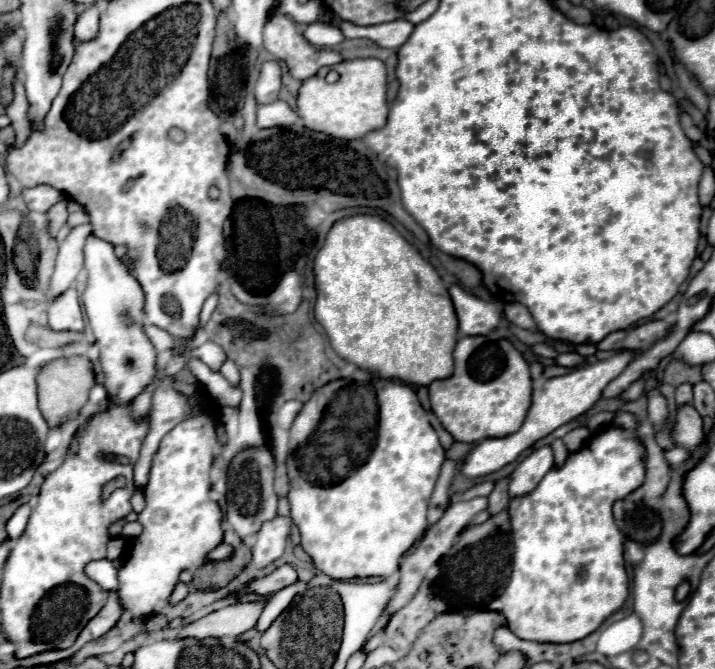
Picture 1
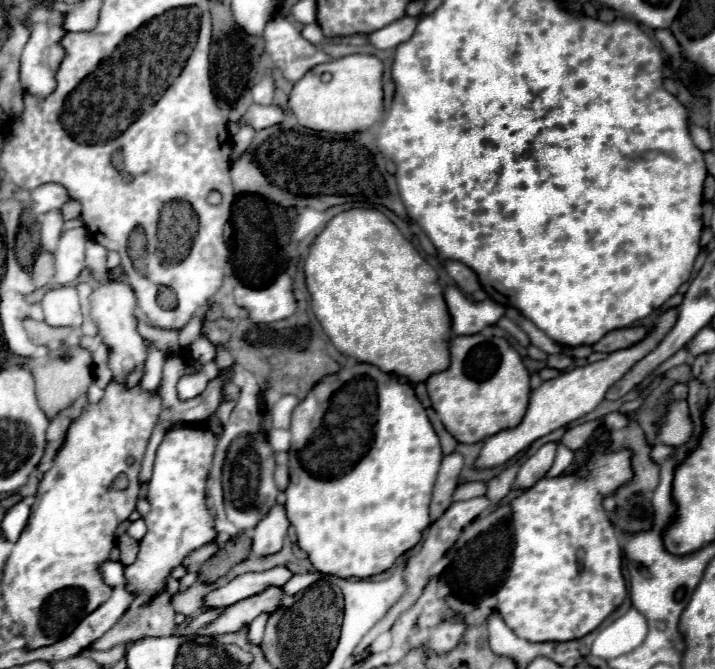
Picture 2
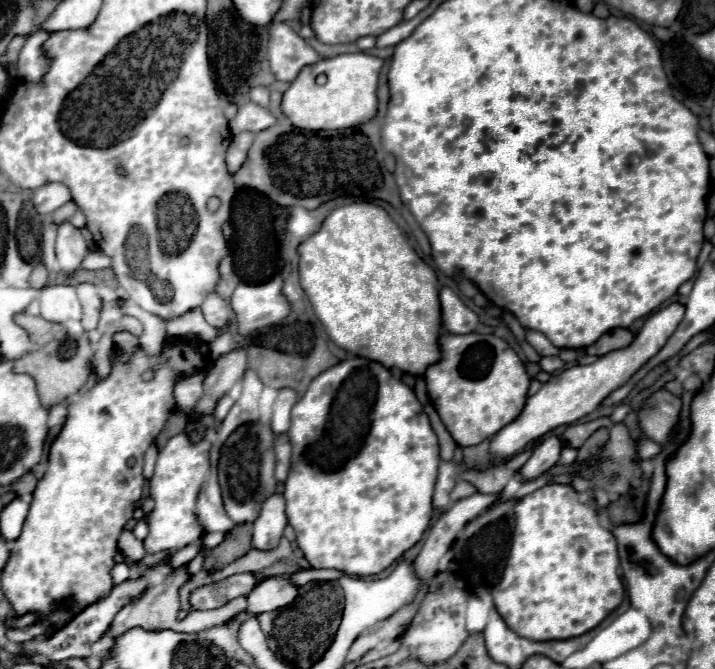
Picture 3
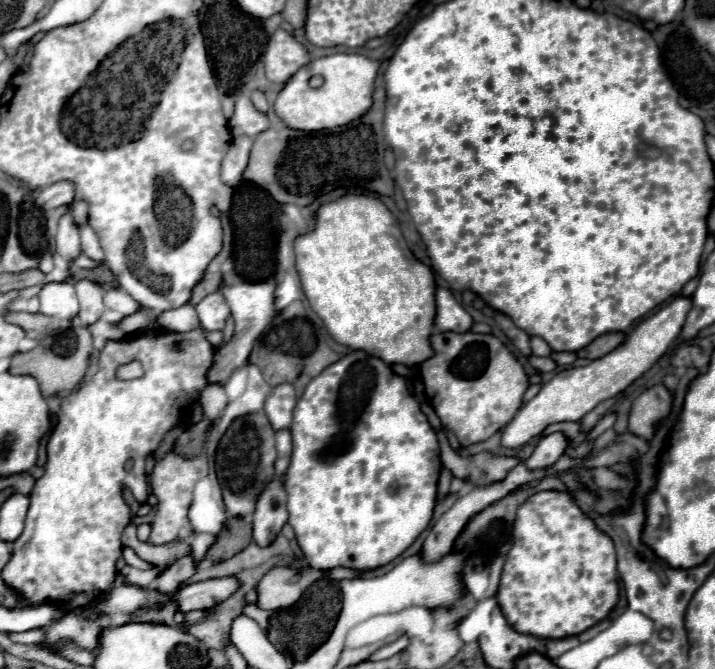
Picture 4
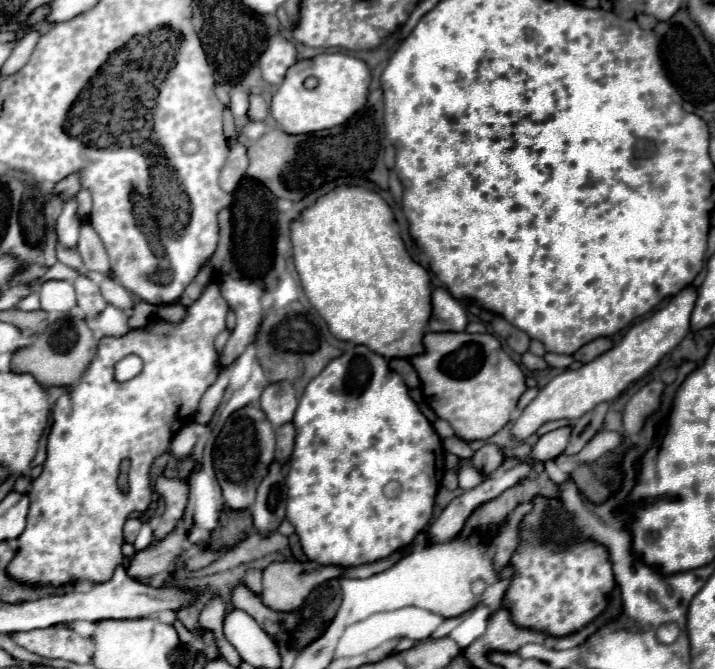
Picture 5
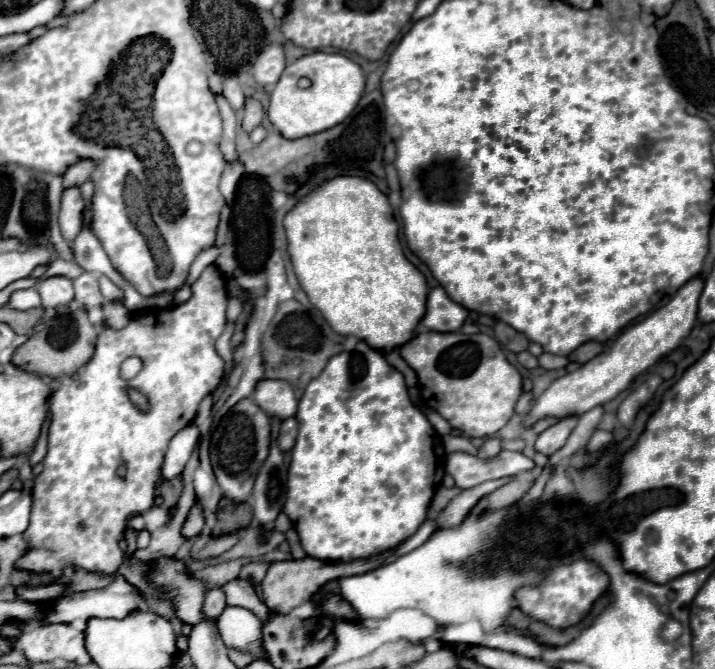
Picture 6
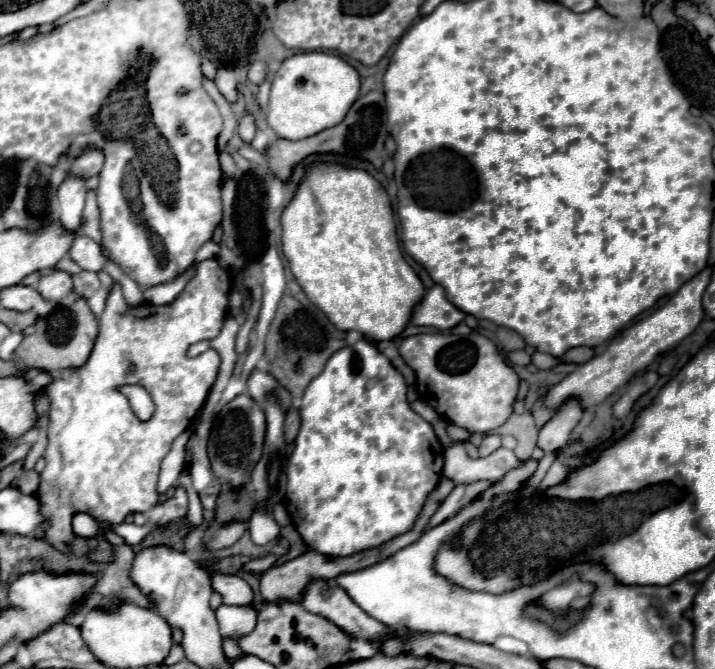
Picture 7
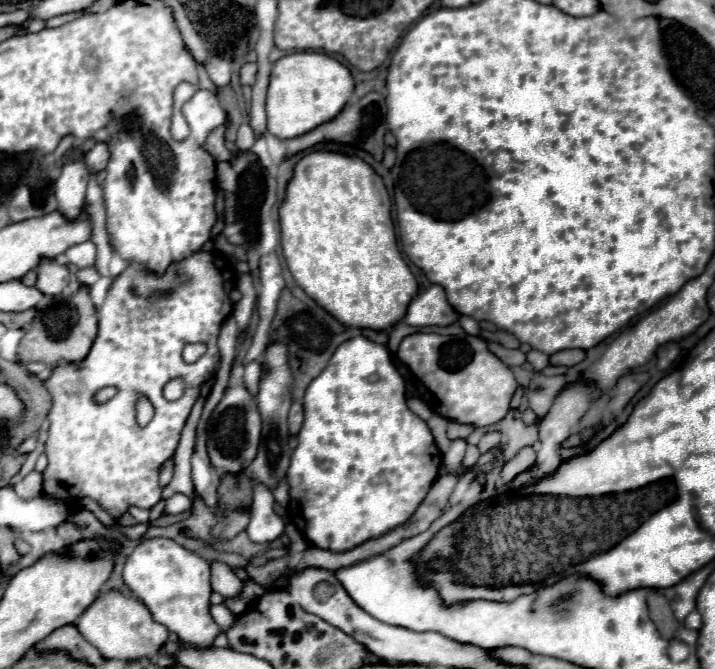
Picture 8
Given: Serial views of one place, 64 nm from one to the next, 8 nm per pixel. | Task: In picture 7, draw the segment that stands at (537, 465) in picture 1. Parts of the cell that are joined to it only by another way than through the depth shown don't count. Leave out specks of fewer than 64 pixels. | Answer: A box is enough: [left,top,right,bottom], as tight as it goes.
[538,400,584,452]

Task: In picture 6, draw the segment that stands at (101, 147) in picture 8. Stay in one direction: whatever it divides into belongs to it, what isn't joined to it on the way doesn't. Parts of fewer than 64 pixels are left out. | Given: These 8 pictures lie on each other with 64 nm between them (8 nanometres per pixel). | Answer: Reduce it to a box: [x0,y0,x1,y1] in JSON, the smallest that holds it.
[62,160,96,188]

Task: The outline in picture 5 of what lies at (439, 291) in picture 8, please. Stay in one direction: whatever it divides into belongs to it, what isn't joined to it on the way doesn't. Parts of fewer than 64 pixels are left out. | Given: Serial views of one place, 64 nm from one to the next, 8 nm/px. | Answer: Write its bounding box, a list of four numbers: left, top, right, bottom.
[428,288,468,332]

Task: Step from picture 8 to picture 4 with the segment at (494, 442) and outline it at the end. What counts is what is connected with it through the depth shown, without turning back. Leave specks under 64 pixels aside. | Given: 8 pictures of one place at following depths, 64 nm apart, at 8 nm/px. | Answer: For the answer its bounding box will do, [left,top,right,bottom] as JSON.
[422,404,522,488]

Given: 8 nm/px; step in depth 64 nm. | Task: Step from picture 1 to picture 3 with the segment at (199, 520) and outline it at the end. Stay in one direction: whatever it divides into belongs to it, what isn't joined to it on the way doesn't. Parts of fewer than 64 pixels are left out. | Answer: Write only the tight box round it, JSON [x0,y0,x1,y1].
[136,432,210,574]

